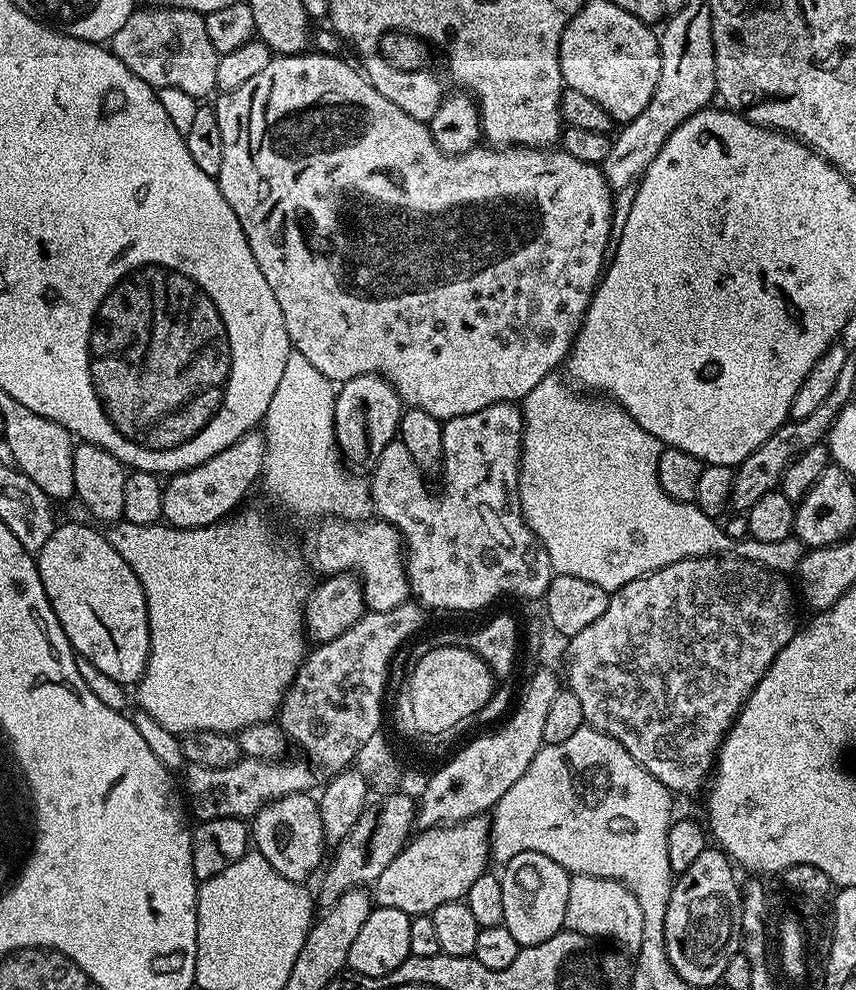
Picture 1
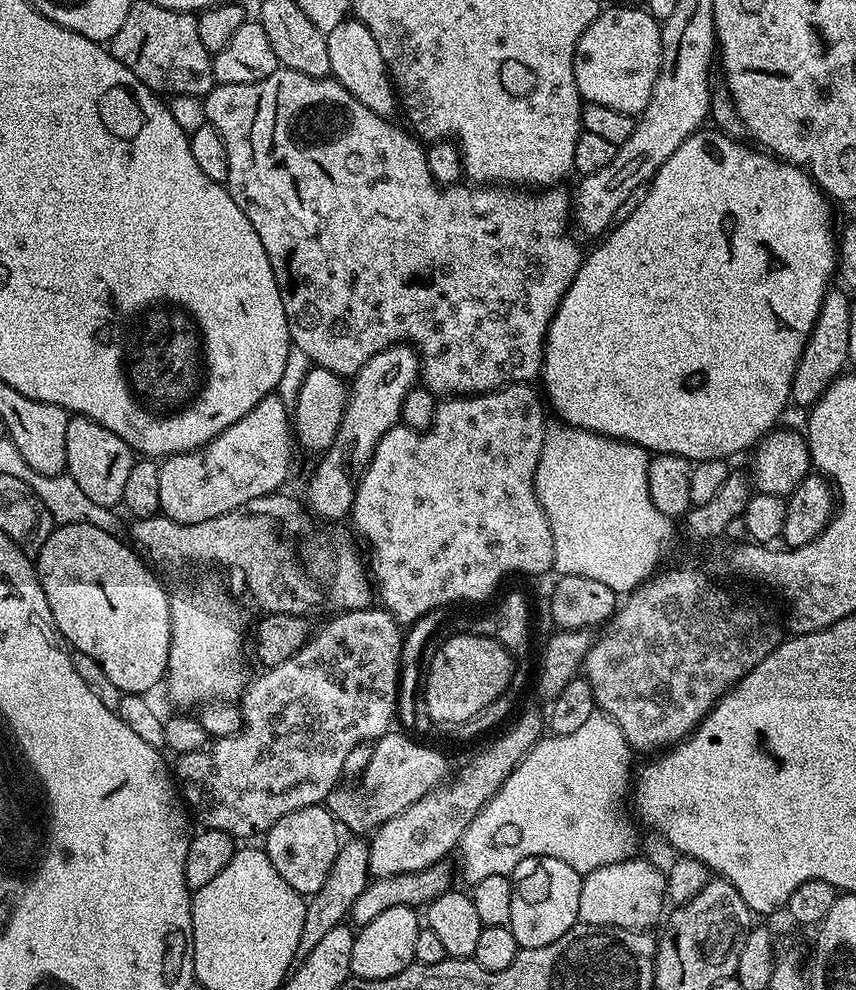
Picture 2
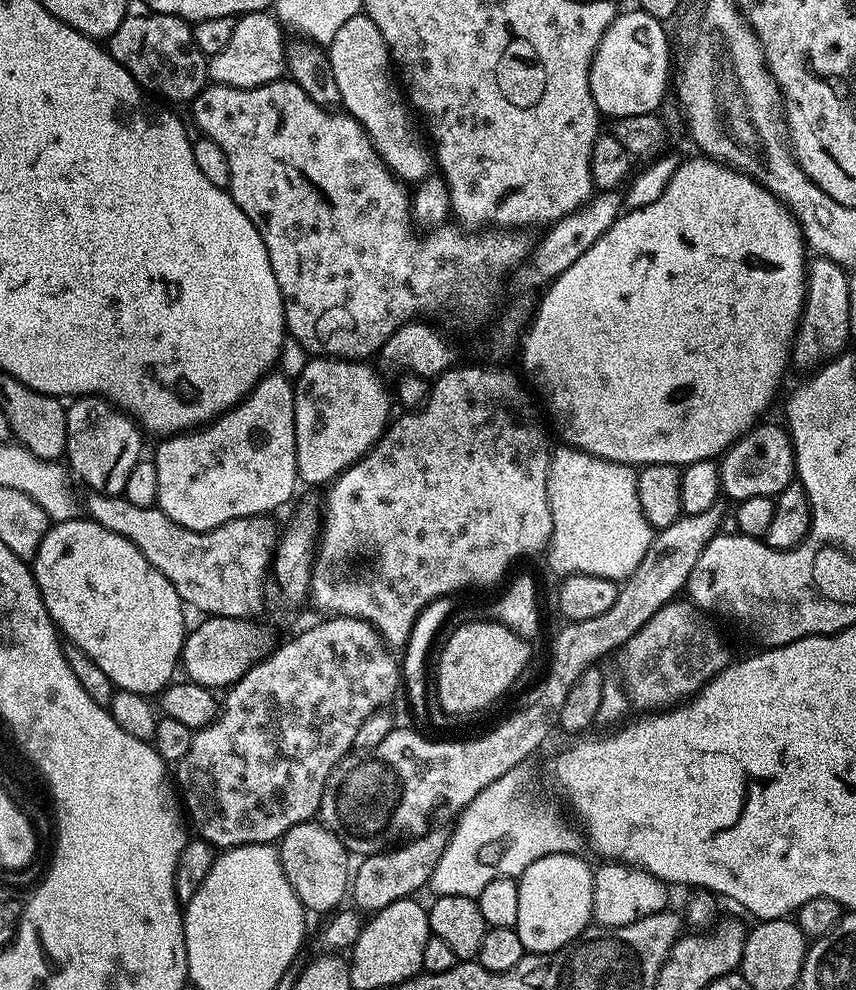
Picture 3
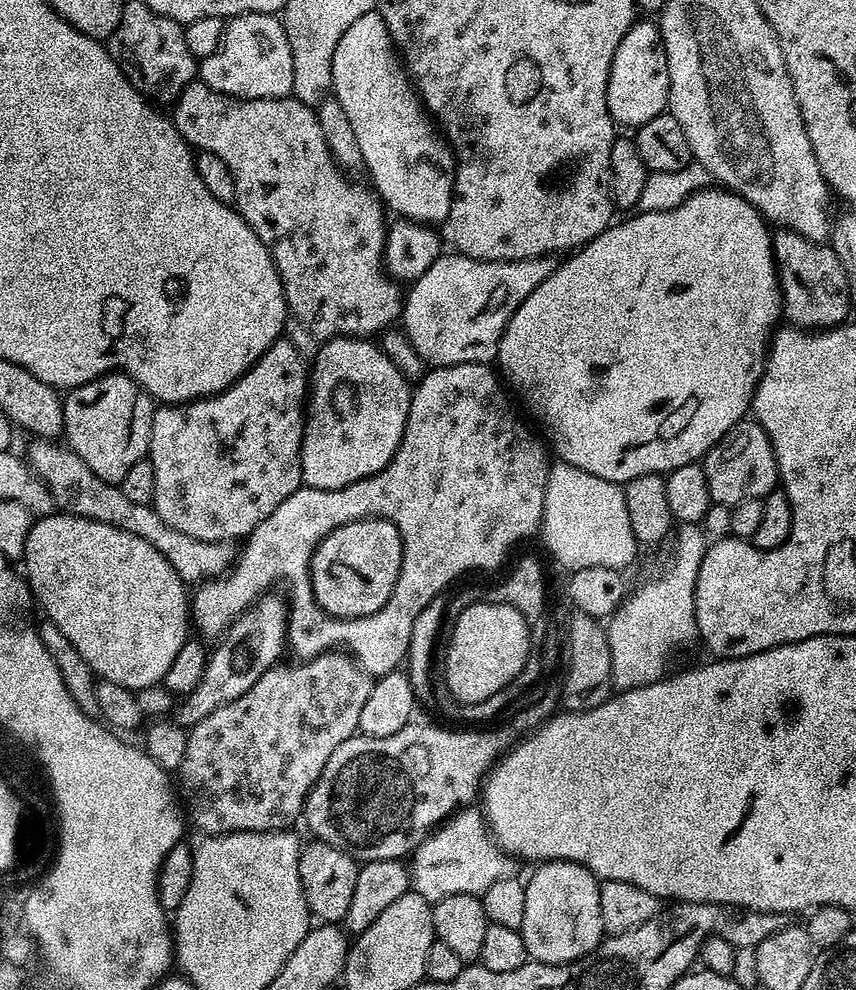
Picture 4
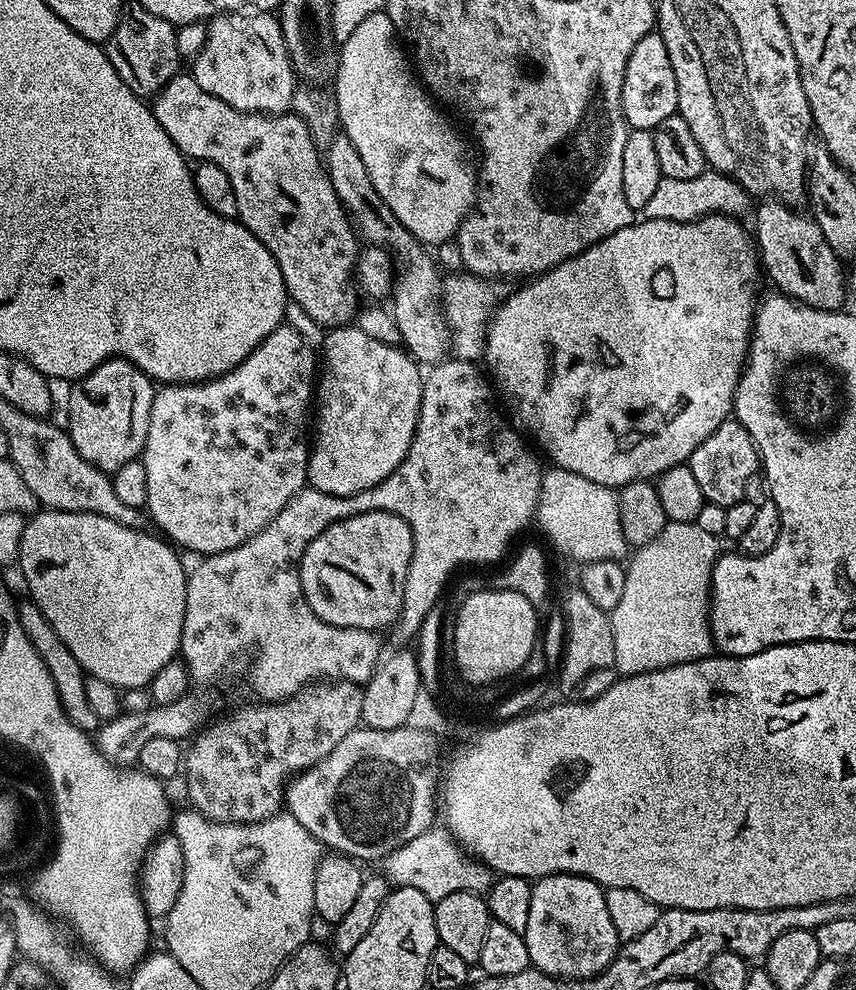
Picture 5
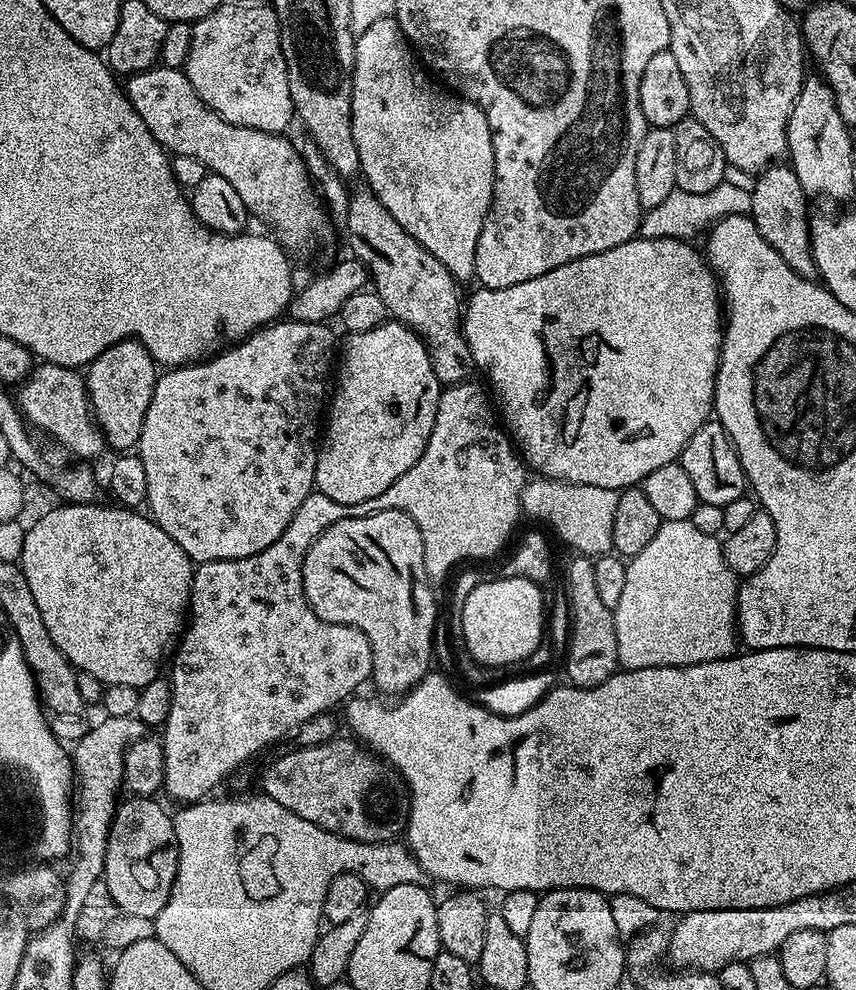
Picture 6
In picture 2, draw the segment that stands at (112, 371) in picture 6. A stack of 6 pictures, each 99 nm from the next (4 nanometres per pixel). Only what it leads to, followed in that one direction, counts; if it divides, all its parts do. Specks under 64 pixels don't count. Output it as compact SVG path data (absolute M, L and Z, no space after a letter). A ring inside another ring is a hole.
M73 415L66 426L66 462L67 475L78 482L82 494L86 494L90 502L110 509L115 509L121 503L122 489L126 487L134 453L130 445L118 438L118 434L84 416Z

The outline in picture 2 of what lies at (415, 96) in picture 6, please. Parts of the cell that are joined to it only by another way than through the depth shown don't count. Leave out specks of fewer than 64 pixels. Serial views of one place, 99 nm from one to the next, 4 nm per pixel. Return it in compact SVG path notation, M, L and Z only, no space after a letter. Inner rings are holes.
M346 18L338 26L334 26L332 32L327 33L327 38L334 79L346 90L350 90L350 94L354 94L354 98L358 98L358 102L362 102L367 108L385 118L391 117L391 112L397 111L398 97L396 89L392 87L392 77L388 74L388 64L382 58L382 50L378 50L378 42L374 42L374 34L370 34L370 30L360 20Z

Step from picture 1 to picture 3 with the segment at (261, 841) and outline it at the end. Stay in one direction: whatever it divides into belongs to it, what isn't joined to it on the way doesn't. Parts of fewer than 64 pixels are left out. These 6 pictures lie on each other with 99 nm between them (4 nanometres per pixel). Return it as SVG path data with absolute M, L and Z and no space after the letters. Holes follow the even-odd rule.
M312 818L301 819L299 824L290 826L290 830L280 837L278 851L282 870L304 909L309 913L331 914L343 905L340 903L346 900L350 892L350 853L325 824Z

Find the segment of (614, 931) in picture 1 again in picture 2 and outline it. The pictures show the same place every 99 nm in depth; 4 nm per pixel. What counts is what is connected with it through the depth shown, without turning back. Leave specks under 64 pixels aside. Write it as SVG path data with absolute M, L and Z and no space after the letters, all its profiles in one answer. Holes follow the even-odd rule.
M640 859L612 862L583 873L582 894L578 898L579 923L648 930L656 919L661 919L660 911L666 905L665 873L659 872L650 861Z

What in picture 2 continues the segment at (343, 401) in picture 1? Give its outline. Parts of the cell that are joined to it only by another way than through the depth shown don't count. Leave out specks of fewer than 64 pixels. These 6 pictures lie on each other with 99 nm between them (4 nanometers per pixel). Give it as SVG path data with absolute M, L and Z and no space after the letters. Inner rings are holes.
M402 343L374 354L374 358L351 377L348 401L334 442L319 457L320 465L313 470L308 482L306 508L311 515L313 512L324 520L340 520L351 513L357 486L354 478L363 476L382 434L401 423L402 402L417 383L419 374L420 358L415 347Z

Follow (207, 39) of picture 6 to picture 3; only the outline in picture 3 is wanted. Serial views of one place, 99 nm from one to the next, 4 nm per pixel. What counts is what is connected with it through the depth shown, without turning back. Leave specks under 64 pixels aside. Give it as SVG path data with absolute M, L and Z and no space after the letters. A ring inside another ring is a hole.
M271 11L246 12L237 19L234 35L224 49L210 57L208 78L213 84L231 88L257 88L281 79L286 72L285 29Z

